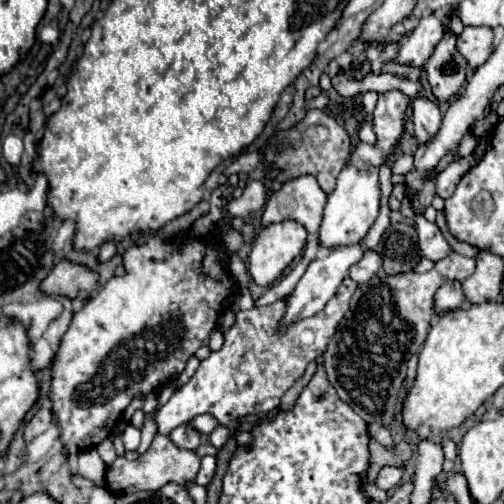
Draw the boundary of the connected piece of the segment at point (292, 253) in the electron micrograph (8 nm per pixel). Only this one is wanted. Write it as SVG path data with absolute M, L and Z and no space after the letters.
M280 221L260 227L248 257L248 271L252 279L266 287L284 267L302 253L306 245L306 229L298 221Z

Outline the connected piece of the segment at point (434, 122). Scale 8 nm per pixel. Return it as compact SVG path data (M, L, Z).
M418 97L412 101L412 121L414 121L414 137L418 145L426 145L440 131L440 109L436 101L426 97Z

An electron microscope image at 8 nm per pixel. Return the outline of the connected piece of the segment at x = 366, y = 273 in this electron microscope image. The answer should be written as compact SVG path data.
M366 251L362 261L358 261L356 265L350 267L350 277L356 281L356 283L364 283L364 281L370 281L372 277L378 275L380 271L380 255L376 251Z

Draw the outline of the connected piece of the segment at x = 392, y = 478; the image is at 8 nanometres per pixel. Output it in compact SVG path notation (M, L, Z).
M382 469L380 475L378 475L378 487L384 489L384 491L392 491L400 485L400 479L402 479L402 473L398 469Z

